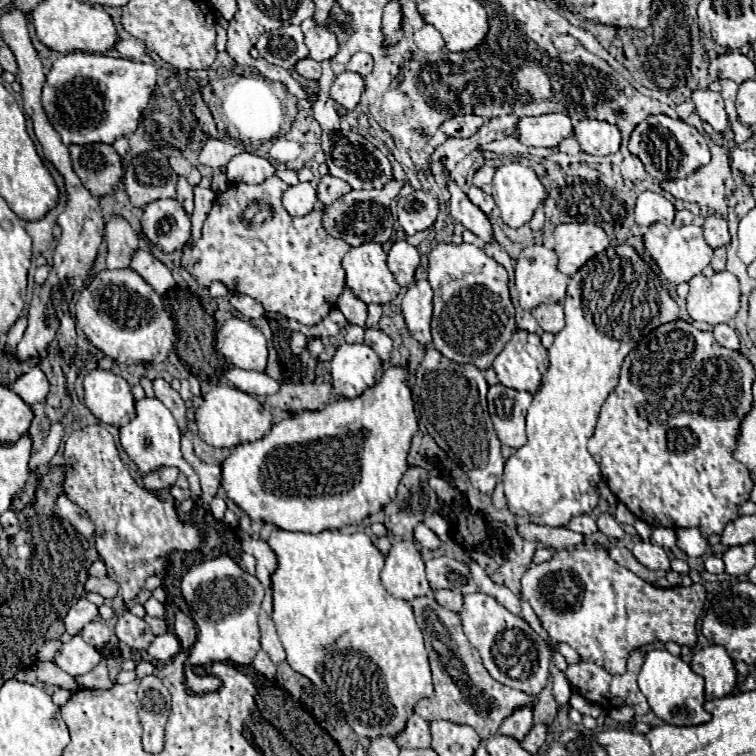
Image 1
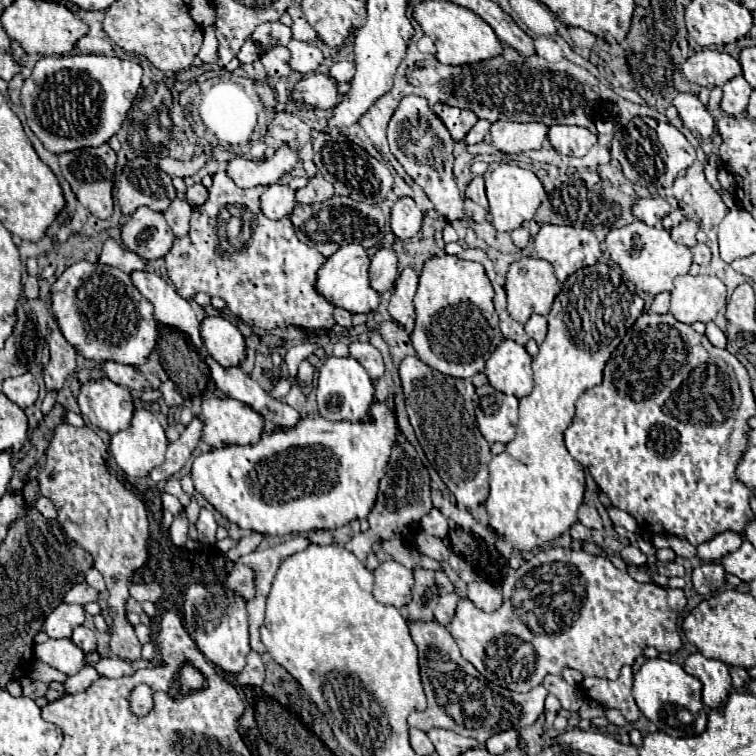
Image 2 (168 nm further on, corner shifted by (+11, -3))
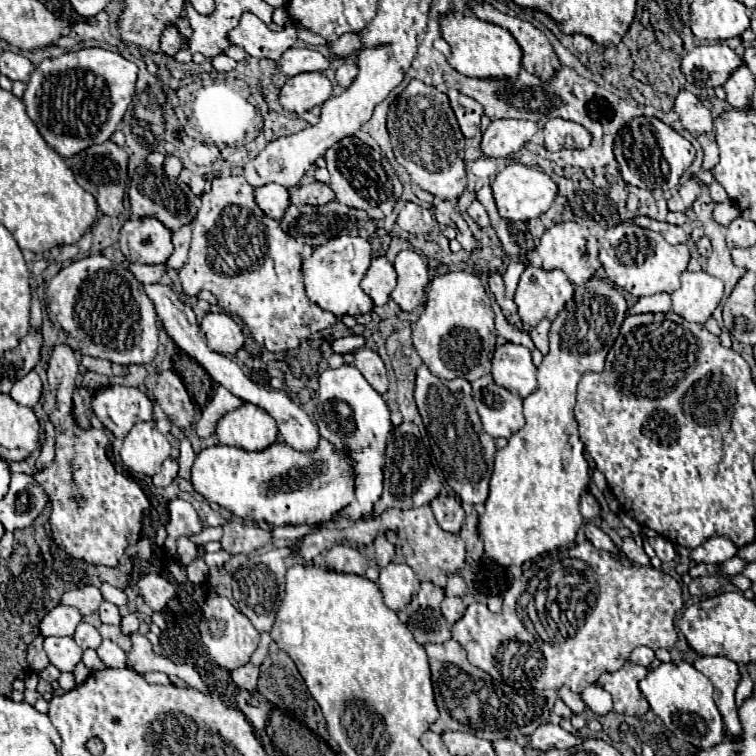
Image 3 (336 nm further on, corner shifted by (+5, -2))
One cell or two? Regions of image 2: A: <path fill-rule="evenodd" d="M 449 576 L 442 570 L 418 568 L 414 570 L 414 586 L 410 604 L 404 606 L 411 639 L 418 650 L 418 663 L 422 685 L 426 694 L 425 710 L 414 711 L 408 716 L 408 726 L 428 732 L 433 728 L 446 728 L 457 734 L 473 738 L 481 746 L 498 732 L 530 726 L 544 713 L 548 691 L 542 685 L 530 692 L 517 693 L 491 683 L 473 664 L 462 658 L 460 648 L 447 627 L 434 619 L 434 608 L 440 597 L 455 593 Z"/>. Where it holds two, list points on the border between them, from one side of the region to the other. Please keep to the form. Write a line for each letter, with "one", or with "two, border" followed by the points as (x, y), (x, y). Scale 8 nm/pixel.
A: two, border (406, 619), (420, 619), (433, 619)

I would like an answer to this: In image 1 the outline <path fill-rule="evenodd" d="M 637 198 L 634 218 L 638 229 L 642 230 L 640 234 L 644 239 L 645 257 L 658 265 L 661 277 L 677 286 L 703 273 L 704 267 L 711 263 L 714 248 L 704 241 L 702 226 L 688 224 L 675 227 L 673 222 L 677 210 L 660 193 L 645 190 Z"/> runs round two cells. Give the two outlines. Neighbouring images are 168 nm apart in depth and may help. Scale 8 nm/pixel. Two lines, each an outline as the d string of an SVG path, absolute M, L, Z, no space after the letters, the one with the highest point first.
M645 190L637 198L634 218L638 229L645 229L656 222L663 225L673 224L677 210L664 195Z
M656 222L642 229L640 234L644 239L645 257L652 259L658 265L662 278L676 286L690 282L694 275L703 273L704 267L711 263L714 248L704 241L700 225L688 224L675 227L673 224L663 225Z

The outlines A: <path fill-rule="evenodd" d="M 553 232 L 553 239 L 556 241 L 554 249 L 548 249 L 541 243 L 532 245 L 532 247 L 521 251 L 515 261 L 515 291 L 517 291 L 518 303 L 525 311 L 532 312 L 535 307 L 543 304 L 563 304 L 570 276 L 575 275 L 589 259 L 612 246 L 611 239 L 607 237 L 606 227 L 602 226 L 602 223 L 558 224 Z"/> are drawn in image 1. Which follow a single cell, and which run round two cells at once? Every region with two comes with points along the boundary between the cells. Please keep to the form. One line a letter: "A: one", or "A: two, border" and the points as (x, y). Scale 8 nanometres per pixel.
A: two, border (553, 249), (557, 257), (557, 267), (569, 276)

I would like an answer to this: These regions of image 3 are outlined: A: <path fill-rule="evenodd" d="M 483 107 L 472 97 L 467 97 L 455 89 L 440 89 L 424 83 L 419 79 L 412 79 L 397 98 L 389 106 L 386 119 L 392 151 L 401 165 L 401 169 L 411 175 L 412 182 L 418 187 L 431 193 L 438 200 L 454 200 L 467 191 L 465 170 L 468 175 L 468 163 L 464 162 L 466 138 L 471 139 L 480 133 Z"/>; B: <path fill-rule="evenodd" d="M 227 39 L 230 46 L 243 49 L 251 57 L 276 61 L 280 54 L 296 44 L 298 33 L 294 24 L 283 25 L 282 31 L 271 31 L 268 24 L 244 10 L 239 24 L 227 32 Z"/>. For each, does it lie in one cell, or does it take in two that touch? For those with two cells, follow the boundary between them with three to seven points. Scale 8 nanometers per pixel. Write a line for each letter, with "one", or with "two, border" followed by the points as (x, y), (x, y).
A: two, border (445, 90), (458, 127), (465, 138)
B: one

